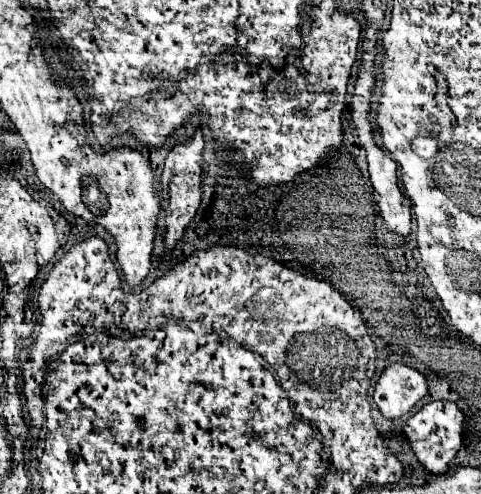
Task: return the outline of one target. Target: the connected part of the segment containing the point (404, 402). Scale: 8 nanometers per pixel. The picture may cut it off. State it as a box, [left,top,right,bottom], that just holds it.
[373,364,427,418]

